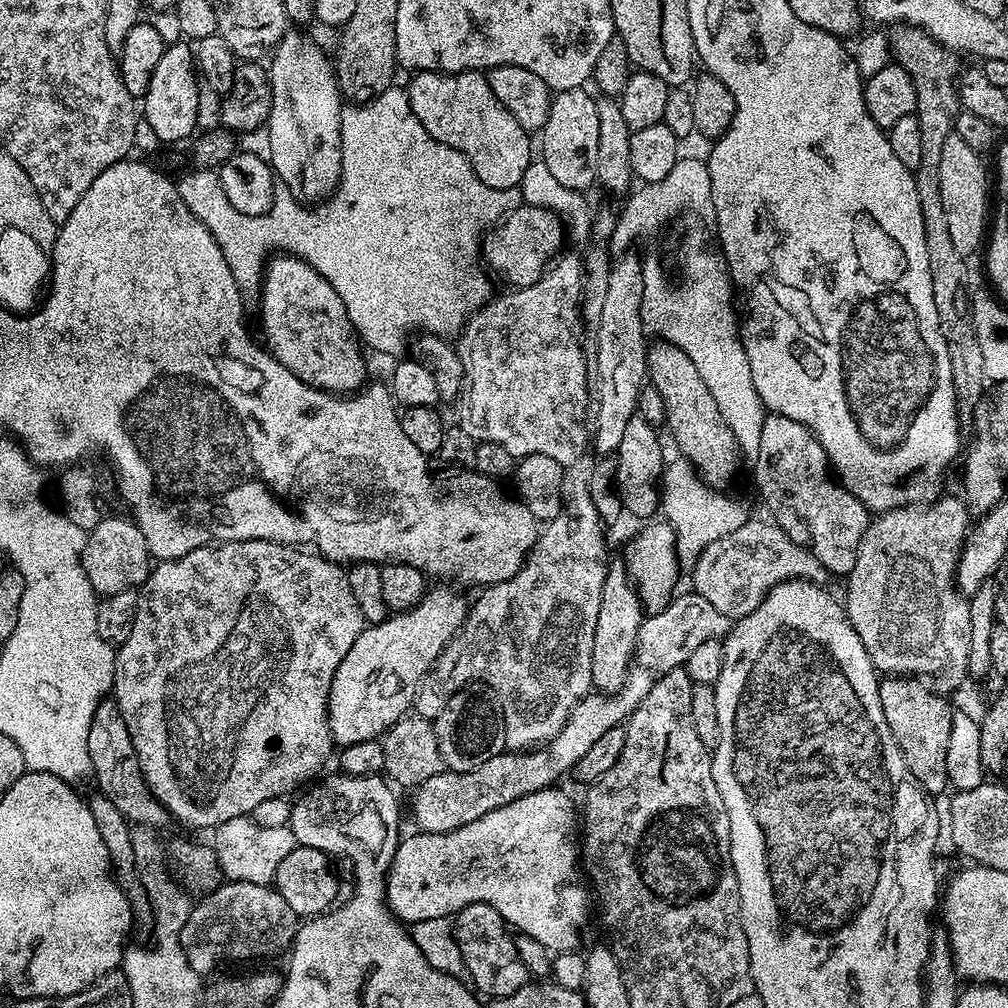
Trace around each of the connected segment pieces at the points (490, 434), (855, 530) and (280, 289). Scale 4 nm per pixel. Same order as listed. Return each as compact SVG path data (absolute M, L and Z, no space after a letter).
M561 255L549 267L547 272L542 274L538 282L534 282L525 288L512 288L505 296L493 295L487 304L483 304L476 312L472 313L464 321L454 340L454 347L458 358L462 362L464 371L464 384L460 388L458 403L455 405L458 426L470 434L470 438L477 442L498 442L498 446L506 446L510 454L517 458L529 456L530 454L546 454L546 458L554 458L554 462L562 465L573 464L575 460L585 453L590 442L590 360L584 357L580 349L580 324L582 325L582 297L584 295L584 266L579 255Z
M775 414L765 415L762 422L762 439L758 442L758 458L754 462L756 468L756 488L760 491L760 496L764 499L764 504L768 507L767 515L774 523L798 546L807 548L818 562L833 577L847 577L849 572L854 570L854 562L858 558L858 542L862 542L862 534L866 534L870 523L870 513L868 507L854 494L850 494L834 479L830 471L828 455L826 450L814 438L814 434L800 422L794 422L794 418L786 418Z
M273 255L264 269L264 278L258 289L259 296L260 328L268 335L267 351L278 362L282 362L290 374L313 388L321 388L333 394L352 394L365 387L364 356L360 353L362 341L350 322L350 314L346 314L346 306L342 306L342 298L338 298L334 286L330 286L330 282L326 282L318 270L297 256Z

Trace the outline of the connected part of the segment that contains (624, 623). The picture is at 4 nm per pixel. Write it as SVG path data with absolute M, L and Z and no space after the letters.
M613 563L602 586L602 606L598 606L598 630L594 630L593 689L601 693L614 693L620 689L632 660L639 626L645 617L646 613L628 575L628 569L623 563Z

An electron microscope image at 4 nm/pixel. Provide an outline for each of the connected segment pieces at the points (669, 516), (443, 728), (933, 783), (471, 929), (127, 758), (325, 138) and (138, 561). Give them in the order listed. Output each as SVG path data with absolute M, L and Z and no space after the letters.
M687 458L669 459L664 469L662 483L660 485L660 508L663 519L672 527L676 535L676 556L679 560L690 554L690 544L694 544L700 536L700 532L727 532L731 534L736 528L738 517L736 511L740 504L732 496L727 496L727 491L714 488L698 475L696 468Z
M479 682L468 685L466 690L452 693L450 702L435 718L438 750L449 772L472 771L487 759L505 751L504 718L495 696Z
M888 676L880 680L880 701L882 714L886 714L886 726L890 726L890 734L894 734L894 742L898 742L902 758L906 758L912 779L928 794L949 787L946 745L950 742L950 722L954 708L944 700L947 699L941 693L916 678Z
M466 906L454 917L454 931L458 950L462 952L462 962L477 993L485 992L488 998L499 998L514 994L523 984L529 983L528 970L514 948L513 933L506 927L498 910L494 910L494 906Z
M106 698L98 706L98 710L94 710L90 734L86 737L86 750L90 750L92 776L100 787L97 788L99 795L110 798L110 802L114 802L118 810L122 810L129 822L157 830L163 830L170 824L167 810L154 798L148 783L144 781L138 754L134 750L134 742L126 726L126 718L122 718L122 710L117 706L115 699Z
M288 30L277 42L270 53L270 61L267 65L270 78L270 90L272 101L270 102L270 114L268 115L268 141L270 150L267 159L272 165L273 173L278 177L292 196L312 206L317 202L328 199L336 190L336 184L340 180L342 154L340 153L340 110L342 97L340 86L336 83L336 69L333 61L311 40L303 36L303 31Z
M105 515L101 518L91 532L87 533L85 549L81 554L86 578L90 578L90 584L100 598L118 594L122 590L139 589L148 579L153 560L154 557L146 546L143 528L138 527L135 520L131 518L123 520L120 516Z

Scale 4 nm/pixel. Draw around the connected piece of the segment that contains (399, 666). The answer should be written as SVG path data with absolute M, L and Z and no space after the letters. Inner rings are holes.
M452 586L440 587L444 588L429 587L414 607L389 614L381 624L368 624L362 634L354 638L354 646L350 646L346 658L338 662L338 670L328 691L328 728L332 732L333 745L343 746L383 737L409 711L410 705L416 699L416 687L432 669L433 662L440 657L448 641L456 635L457 628L468 616L469 601L464 601Z

